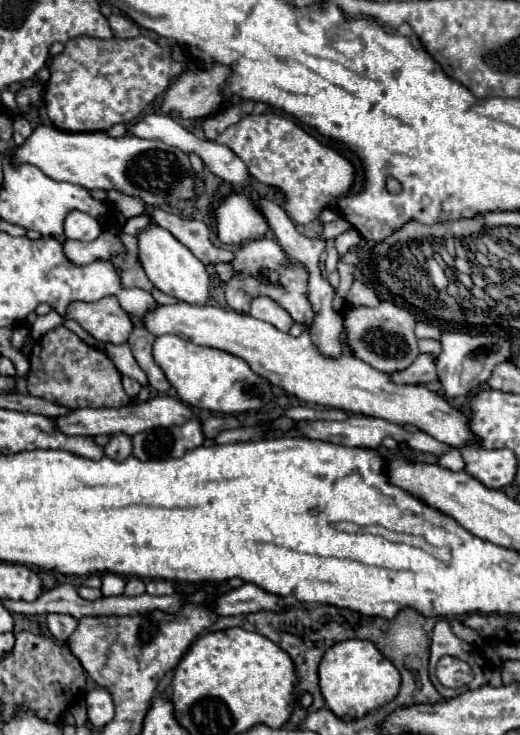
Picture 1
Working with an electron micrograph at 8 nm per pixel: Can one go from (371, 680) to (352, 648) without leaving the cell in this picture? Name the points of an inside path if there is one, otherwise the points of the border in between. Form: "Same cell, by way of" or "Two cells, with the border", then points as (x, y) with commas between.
Same cell, by way of (362, 662)

